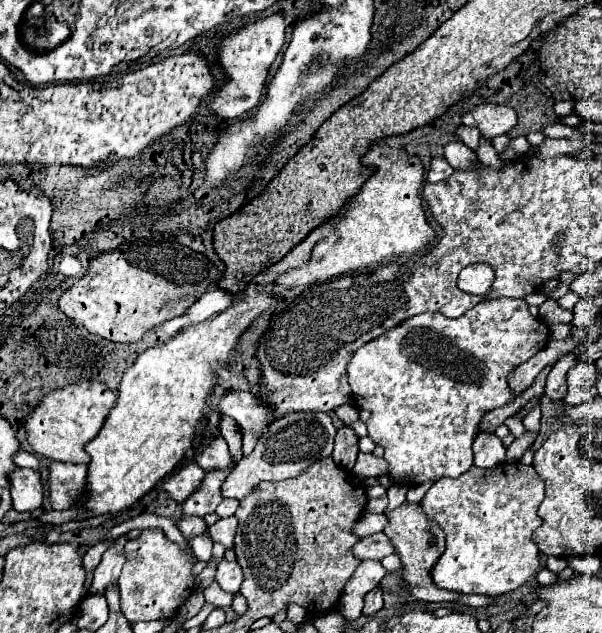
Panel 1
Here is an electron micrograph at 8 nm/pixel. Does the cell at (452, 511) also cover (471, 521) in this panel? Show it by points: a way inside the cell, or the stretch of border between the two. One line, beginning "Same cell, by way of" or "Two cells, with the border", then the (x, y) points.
Same cell, by way of (461, 511)

